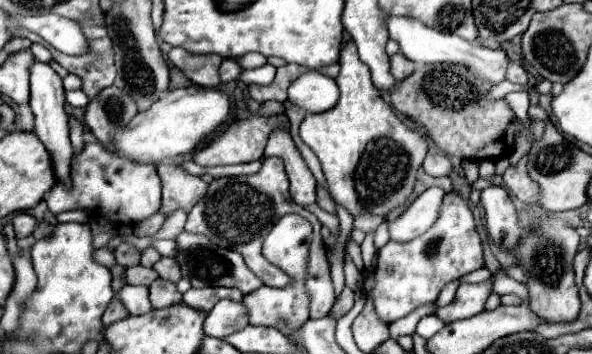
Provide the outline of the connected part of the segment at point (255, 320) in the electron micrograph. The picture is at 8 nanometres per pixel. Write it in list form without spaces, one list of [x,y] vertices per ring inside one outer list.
[[[298,271],[292,277],[292,283],[286,287],[260,287],[260,291],[254,291],[252,295],[244,297],[244,307],[248,309],[248,321],[250,325],[270,325],[290,337],[292,331],[298,329],[309,317],[310,293],[306,289],[306,273]]]

